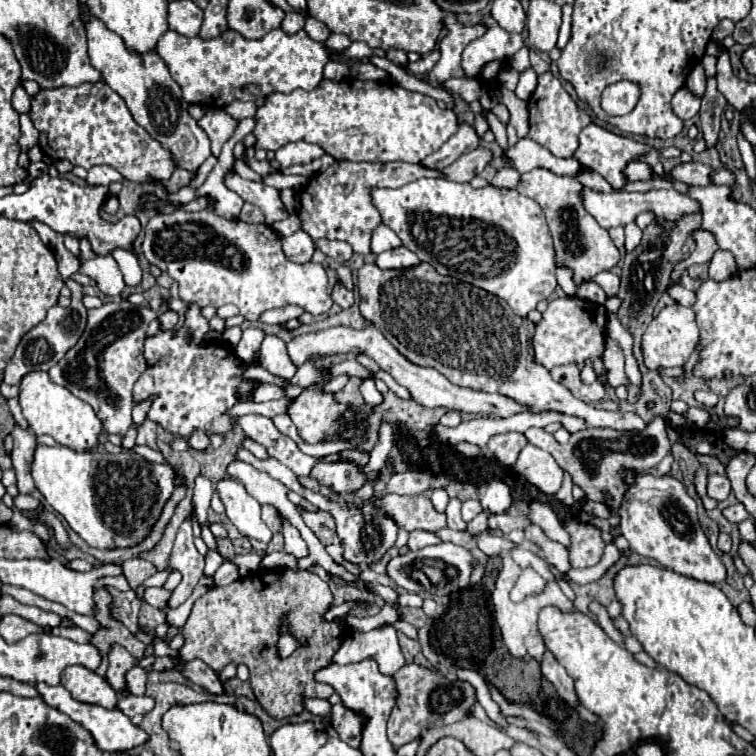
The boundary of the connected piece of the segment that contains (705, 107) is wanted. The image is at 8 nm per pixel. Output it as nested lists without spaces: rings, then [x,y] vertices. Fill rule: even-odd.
[[[708,80],[708,88],[702,98],[702,108],[700,108],[700,128],[706,140],[706,148],[712,148],[718,140],[720,132],[720,118],[726,106],[726,98],[716,90],[716,80]]]

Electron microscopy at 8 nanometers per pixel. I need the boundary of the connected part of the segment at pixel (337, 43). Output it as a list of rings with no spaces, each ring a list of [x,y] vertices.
[[[332,34],[332,36],[326,40],[326,46],[332,48],[332,50],[338,50],[338,52],[346,50],[350,44],[352,44],[352,40],[350,40],[346,34]]]

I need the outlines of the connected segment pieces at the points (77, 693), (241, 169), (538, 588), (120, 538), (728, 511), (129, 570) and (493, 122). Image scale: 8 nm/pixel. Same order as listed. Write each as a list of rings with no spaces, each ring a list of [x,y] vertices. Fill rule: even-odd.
[[[68,666],[62,672],[60,684],[72,694],[74,700],[86,704],[100,704],[108,710],[116,708],[118,694],[104,678],[84,666]]]
[[[235,159],[233,170],[238,173],[242,178],[251,181],[262,182],[263,178],[248,167],[241,159]]]
[[[524,568],[510,596],[534,596],[534,594],[542,594],[544,588],[546,588],[546,580],[540,574],[536,574],[532,568]]]
[[[38,446],[32,462],[32,478],[46,502],[64,516],[74,532],[100,550],[130,548],[150,534],[174,492],[172,476],[172,466],[150,462],[132,452],[74,452],[66,446]]]
[[[742,504],[728,506],[728,508],[724,508],[724,510],[722,510],[722,514],[724,514],[724,518],[726,518],[728,522],[734,522],[734,524],[740,524],[742,520],[746,520],[746,518],[748,518],[748,512],[746,512],[746,508],[744,508]]]
[[[132,558],[122,564],[124,578],[128,580],[130,588],[138,588],[147,578],[154,575],[157,570],[155,566],[143,558]]]
[[[488,110],[486,112],[486,122],[488,122],[488,126],[490,126],[490,130],[494,132],[494,136],[496,136],[496,140],[498,140],[498,144],[502,146],[502,150],[506,150],[508,148],[508,144],[506,144],[506,126]]]

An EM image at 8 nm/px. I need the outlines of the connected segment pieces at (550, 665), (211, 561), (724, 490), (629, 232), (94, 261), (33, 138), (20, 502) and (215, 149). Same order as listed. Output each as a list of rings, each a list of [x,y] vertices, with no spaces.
[[[550,650],[544,652],[544,656],[540,660],[540,668],[542,668],[544,678],[548,678],[554,684],[554,688],[558,690],[558,696],[574,708],[578,704],[578,698],[574,694],[574,682],[568,676],[568,672],[558,664],[558,660],[554,658],[554,654]]]
[[[208,552],[204,576],[214,576],[214,572],[220,568],[220,564],[222,564],[222,556],[218,552]]]
[[[710,474],[708,480],[708,496],[714,500],[726,500],[730,494],[730,482],[726,476],[718,476],[718,474]]]
[[[630,222],[630,224],[624,226],[624,228],[626,228],[626,250],[632,250],[632,248],[636,248],[636,246],[640,244],[640,240],[642,240],[642,230],[638,228],[636,222]]]
[[[98,256],[98,258],[90,258],[84,264],[80,264],[82,274],[86,274],[88,278],[92,278],[98,286],[98,290],[102,294],[108,296],[120,296],[124,290],[124,280],[120,274],[120,268],[116,264],[116,260],[112,256]]]
[[[20,114],[20,126],[22,126],[22,136],[20,136],[20,148],[28,152],[32,146],[38,144],[38,130],[34,128],[32,120],[28,114]]]
[[[16,496],[14,504],[20,510],[36,510],[36,508],[40,508],[40,500],[36,500],[34,496]]]
[[[216,108],[216,110],[208,110],[204,118],[198,120],[198,124],[202,126],[202,130],[208,134],[212,142],[212,156],[218,158],[224,142],[234,134],[238,120],[234,120],[226,110]]]

